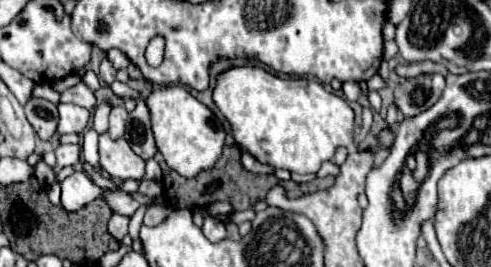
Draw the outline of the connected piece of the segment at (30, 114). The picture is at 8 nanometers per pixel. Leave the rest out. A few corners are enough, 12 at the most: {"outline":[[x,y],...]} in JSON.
{"outline":[[31,99],[25,115],[41,139],[57,127],[55,103]]}

